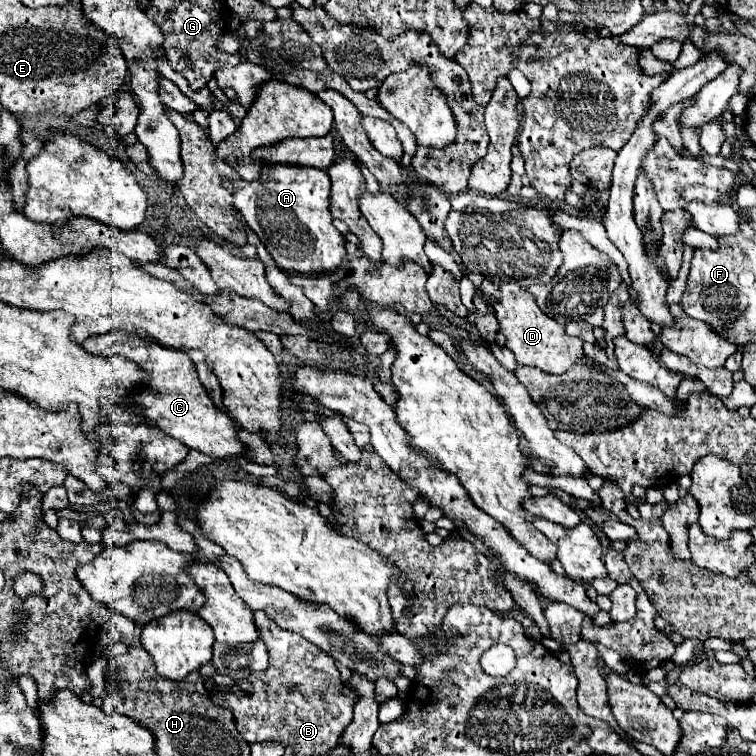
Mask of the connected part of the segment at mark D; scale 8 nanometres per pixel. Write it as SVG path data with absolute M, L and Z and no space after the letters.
M515 284L501 286L503 298L499 304L493 306L495 316L499 320L499 332L507 338L505 346L515 354L519 366L535 366L549 374L565 374L569 368L583 358L583 340L565 334L565 326L555 322L553 318L545 316L539 306L535 304L533 294L523 292Z

